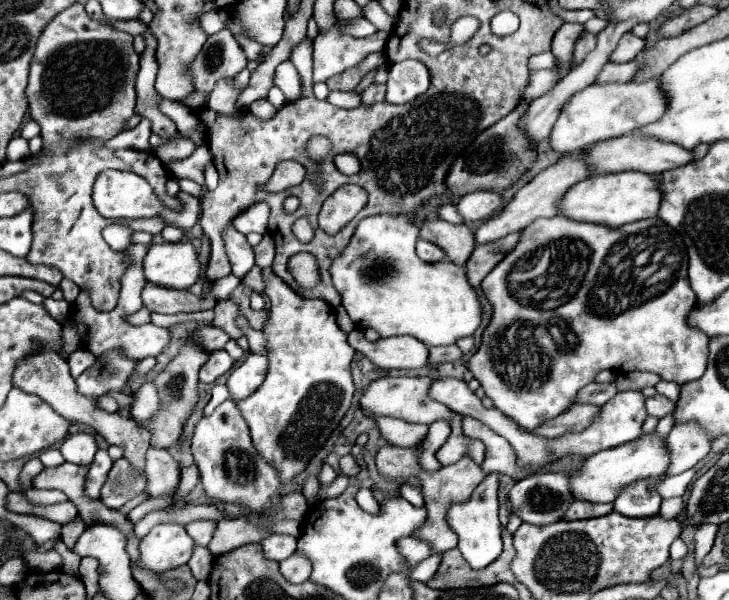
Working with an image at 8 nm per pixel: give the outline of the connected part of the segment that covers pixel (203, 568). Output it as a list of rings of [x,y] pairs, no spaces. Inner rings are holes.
[[[194,546],[194,552],[192,552],[192,558],[188,562],[192,574],[198,578],[198,580],[208,580],[210,576],[210,570],[212,570],[212,554],[208,552],[208,548],[202,548],[202,546]]]

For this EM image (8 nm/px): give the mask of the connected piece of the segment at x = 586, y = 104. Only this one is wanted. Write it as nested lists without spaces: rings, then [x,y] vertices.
[[[648,80],[642,84],[626,82],[626,84],[592,84],[580,92],[576,92],[568,104],[560,110],[560,116],[550,132],[550,148],[558,154],[576,152],[596,144],[598,140],[616,138],[622,134],[630,134],[644,124],[656,122],[666,108],[666,100],[658,88],[658,80]]]

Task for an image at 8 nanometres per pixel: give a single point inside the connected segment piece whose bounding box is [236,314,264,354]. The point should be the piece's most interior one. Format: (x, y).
(256, 339)

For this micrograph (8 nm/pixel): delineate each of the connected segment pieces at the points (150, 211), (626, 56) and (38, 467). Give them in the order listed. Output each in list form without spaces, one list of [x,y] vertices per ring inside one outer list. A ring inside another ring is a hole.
[[[104,170],[98,174],[96,182],[94,182],[94,192],[92,192],[92,200],[94,200],[94,206],[96,210],[104,216],[104,218],[112,218],[112,220],[138,220],[138,218],[162,218],[166,224],[172,224],[176,228],[182,228],[184,232],[192,230],[194,224],[198,222],[200,218],[200,200],[186,194],[186,192],[180,192],[178,198],[184,202],[184,210],[182,212],[174,212],[170,208],[166,208],[158,196],[154,194],[152,186],[140,178],[138,174],[132,174],[132,172],[120,172],[120,170]]]
[[[626,32],[626,34],[620,38],[616,50],[612,52],[610,62],[614,62],[614,64],[630,62],[630,60],[634,60],[634,56],[636,56],[638,52],[644,50],[644,46],[646,46],[646,40],[644,40],[644,38],[636,38],[632,32]]]
[[[32,458],[25,463],[20,474],[20,481],[24,491],[32,487],[32,478],[39,474],[43,468],[44,465],[40,462],[39,458]]]

